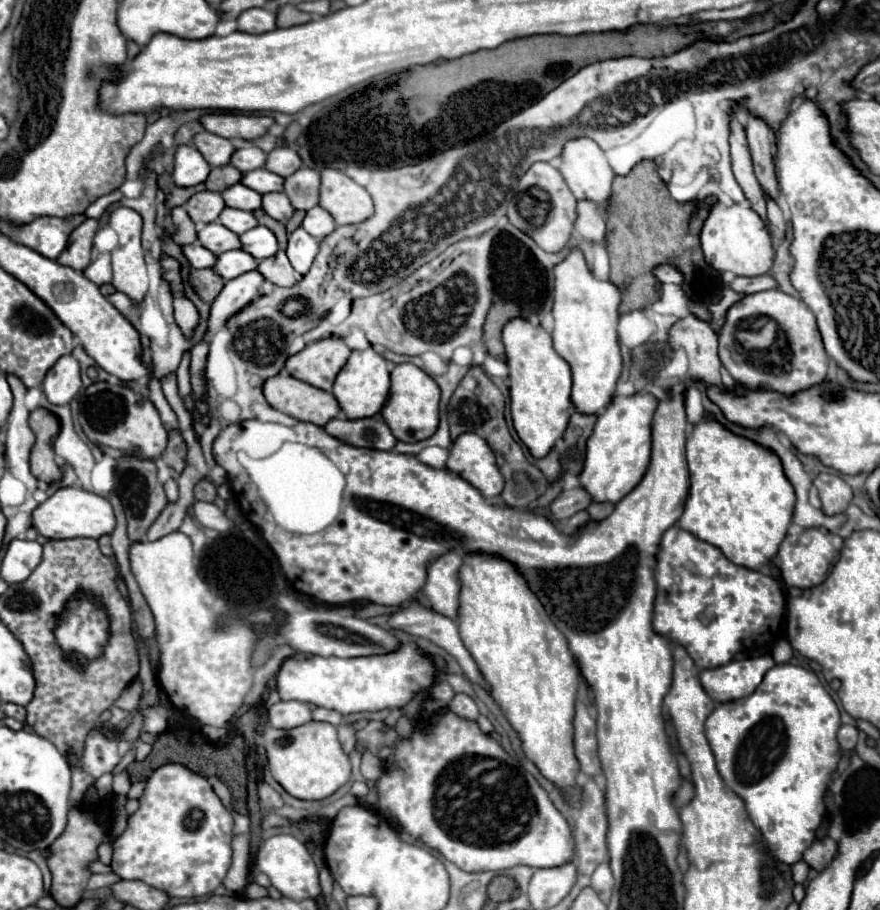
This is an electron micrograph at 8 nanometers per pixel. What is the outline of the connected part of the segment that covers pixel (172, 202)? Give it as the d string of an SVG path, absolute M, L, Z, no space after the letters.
M161 175L159 177L159 189L165 193L165 205L169 209L177 207L177 205L183 205L191 195L199 193L205 189L205 185L193 185L193 187L177 187L169 175Z

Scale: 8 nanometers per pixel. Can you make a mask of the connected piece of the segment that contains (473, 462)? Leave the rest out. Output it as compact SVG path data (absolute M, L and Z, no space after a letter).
M463 433L451 447L447 469L469 481L483 497L497 497L505 479L499 473L495 455L489 445L475 433Z

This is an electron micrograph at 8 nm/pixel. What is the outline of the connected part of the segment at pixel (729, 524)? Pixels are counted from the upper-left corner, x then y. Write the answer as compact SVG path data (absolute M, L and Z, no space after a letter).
M703 419L695 423L693 435L686 441L686 460L691 473L691 487L687 497L681 519L677 521L679 527L687 529L695 537L719 547L723 555L733 561L735 565L743 565L747 569L759 571L765 563L769 563L777 549L787 535L791 525L791 513L795 507L795 491L793 485L787 481L783 473L783 465L775 453L755 445L749 439L737 437L719 425L715 419Z

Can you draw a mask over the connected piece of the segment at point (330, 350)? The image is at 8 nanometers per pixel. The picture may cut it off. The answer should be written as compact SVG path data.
M329 337L309 343L303 351L289 357L285 369L295 379L301 379L323 391L331 391L331 385L341 367L347 363L349 353L351 349L341 339Z

